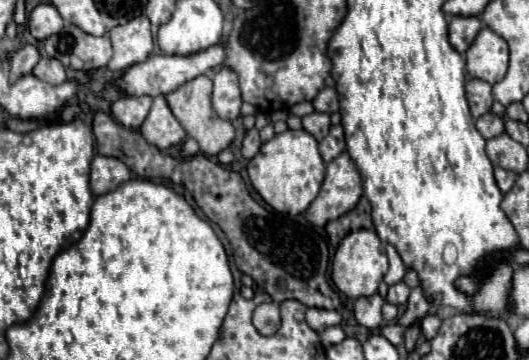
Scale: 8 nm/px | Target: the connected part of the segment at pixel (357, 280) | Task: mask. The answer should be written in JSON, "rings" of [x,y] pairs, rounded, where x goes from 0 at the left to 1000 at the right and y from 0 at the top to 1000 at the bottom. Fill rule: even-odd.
{"rings":[[[671,639],[652,667],[645,667],[629,739],[626,739],[626,778],[648,811],[656,828],[682,828],[682,822],[705,822],[713,817],[716,789],[724,783],[724,767],[732,761],[732,706],[720,661],[709,639]]]}

